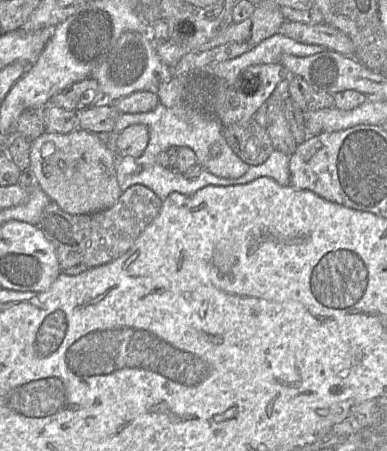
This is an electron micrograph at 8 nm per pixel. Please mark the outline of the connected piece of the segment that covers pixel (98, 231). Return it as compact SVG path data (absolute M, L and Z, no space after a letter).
M135 184L125 190L111 208L94 214L69 214L55 202L50 202L36 226L54 246L61 273L73 276L125 254L156 218L162 203L150 188Z

